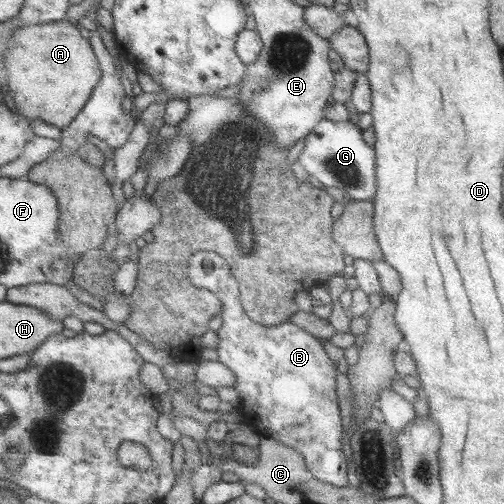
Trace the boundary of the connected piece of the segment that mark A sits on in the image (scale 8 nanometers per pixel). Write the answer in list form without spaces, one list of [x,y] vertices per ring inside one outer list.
[[[67,19],[21,27],[13,38],[9,51],[6,53],[6,65],[10,72],[9,90],[13,101],[12,106],[31,122],[35,119],[43,119],[57,128],[66,129],[84,110],[104,75],[90,38],[85,38],[79,27],[74,26]]]

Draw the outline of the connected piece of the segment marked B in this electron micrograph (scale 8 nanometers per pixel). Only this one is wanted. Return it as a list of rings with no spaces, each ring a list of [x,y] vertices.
[[[197,252],[190,259],[190,277],[198,287],[214,292],[224,303],[221,314],[224,324],[218,332],[221,344],[217,348],[217,354],[218,360],[229,366],[238,376],[238,385],[234,388],[241,398],[239,407],[243,422],[263,437],[273,437],[296,448],[305,457],[310,472],[317,478],[335,486],[349,486],[348,461],[343,452],[345,424],[341,418],[337,396],[338,370],[336,363],[323,349],[322,339],[292,322],[285,322],[279,326],[265,326],[252,320],[244,309],[240,282],[233,274],[229,261],[215,252]]]

